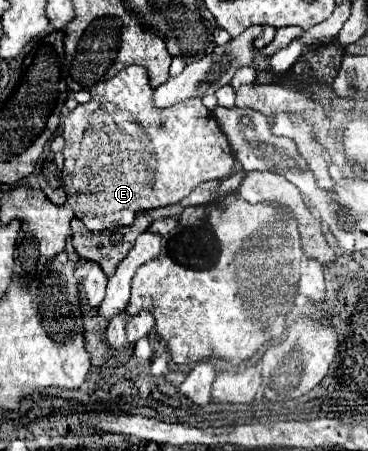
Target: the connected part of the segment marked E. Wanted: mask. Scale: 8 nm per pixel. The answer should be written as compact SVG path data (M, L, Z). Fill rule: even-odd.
M131 64L111 80L91 88L91 100L87 104L79 104L61 118L65 138L63 186L75 216L93 232L133 224L139 210L177 204L201 182L233 174L235 156L227 138L215 126L211 110L203 106L201 98L183 100L171 108L157 108L153 100L155 90L149 82L151 78L147 68Z

